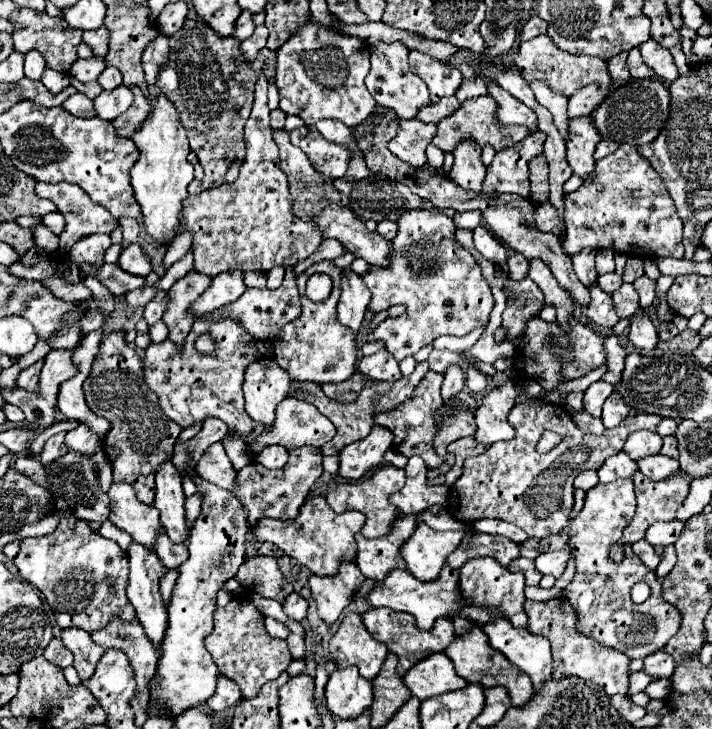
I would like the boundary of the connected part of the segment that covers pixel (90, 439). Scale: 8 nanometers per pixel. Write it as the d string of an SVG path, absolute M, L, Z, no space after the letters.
M80 424L76 430L70 430L66 434L66 446L74 448L82 454L92 456L96 452L96 446L98 446L98 436L94 436L94 432L90 432L90 428Z

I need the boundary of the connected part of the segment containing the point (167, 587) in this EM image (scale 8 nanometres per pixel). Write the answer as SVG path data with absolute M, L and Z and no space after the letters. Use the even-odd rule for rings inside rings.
M178 570L166 572L166 574L162 576L162 580L160 580L160 592L162 592L164 604L168 604L170 598L172 598L172 588L174 588L174 584L176 584L176 578L178 578Z

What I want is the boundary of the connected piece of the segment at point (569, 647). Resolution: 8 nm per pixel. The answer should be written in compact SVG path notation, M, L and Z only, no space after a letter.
M554 598L548 602L524 602L524 610L528 614L528 630L534 634L542 634L552 644L552 678L564 678L564 676L578 676L582 680L594 682L600 688L604 688L610 696L614 694L628 694L628 676L630 676L630 658L624 656L618 650L612 650L608 646L602 646L600 642L582 636L576 630L576 612L572 604L566 598Z

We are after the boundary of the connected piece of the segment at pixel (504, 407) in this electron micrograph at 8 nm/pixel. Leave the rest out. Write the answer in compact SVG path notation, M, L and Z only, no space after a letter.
M516 380L506 382L504 386L492 388L482 404L476 408L476 440L480 444L494 444L500 440L512 440L514 438L514 428L508 424L508 412L512 410L516 398L522 392L522 384Z

